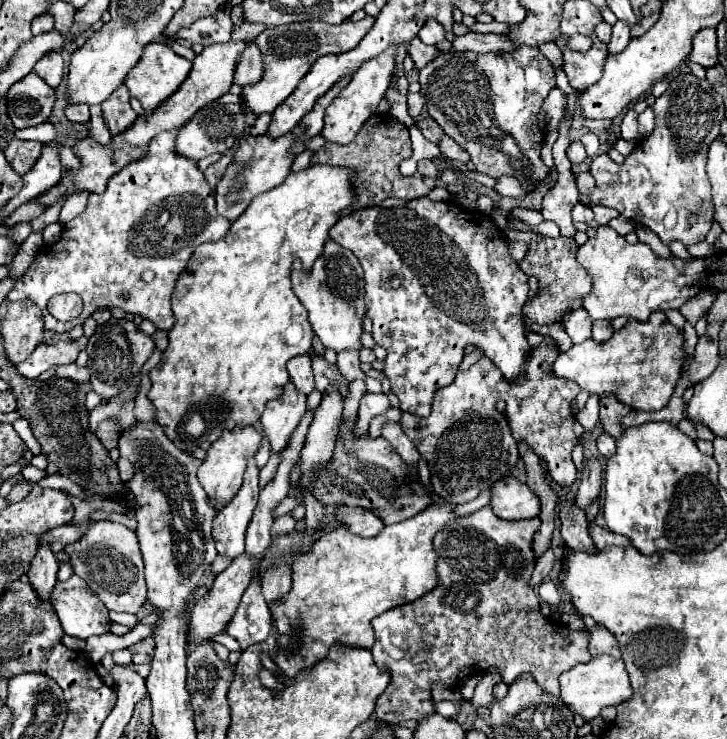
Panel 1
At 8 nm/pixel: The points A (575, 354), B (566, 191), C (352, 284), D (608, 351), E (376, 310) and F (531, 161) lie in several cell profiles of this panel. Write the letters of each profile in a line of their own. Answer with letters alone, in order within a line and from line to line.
A D
B
C
E
F

